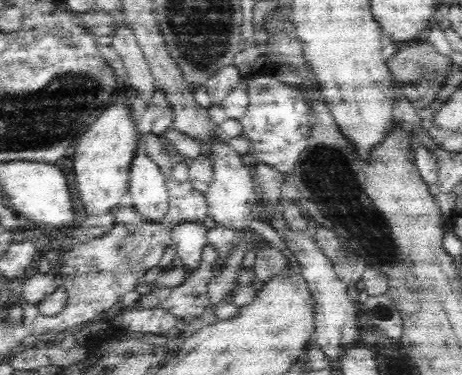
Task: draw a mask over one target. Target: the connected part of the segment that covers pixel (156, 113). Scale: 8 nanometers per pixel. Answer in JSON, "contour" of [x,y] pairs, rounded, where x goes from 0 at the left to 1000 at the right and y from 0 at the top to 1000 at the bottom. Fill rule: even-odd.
{"contour":[[[338,232],[329,264],[320,272],[312,304],[294,331],[301,360],[331,357],[344,363],[374,341],[374,301],[353,243]]]}

